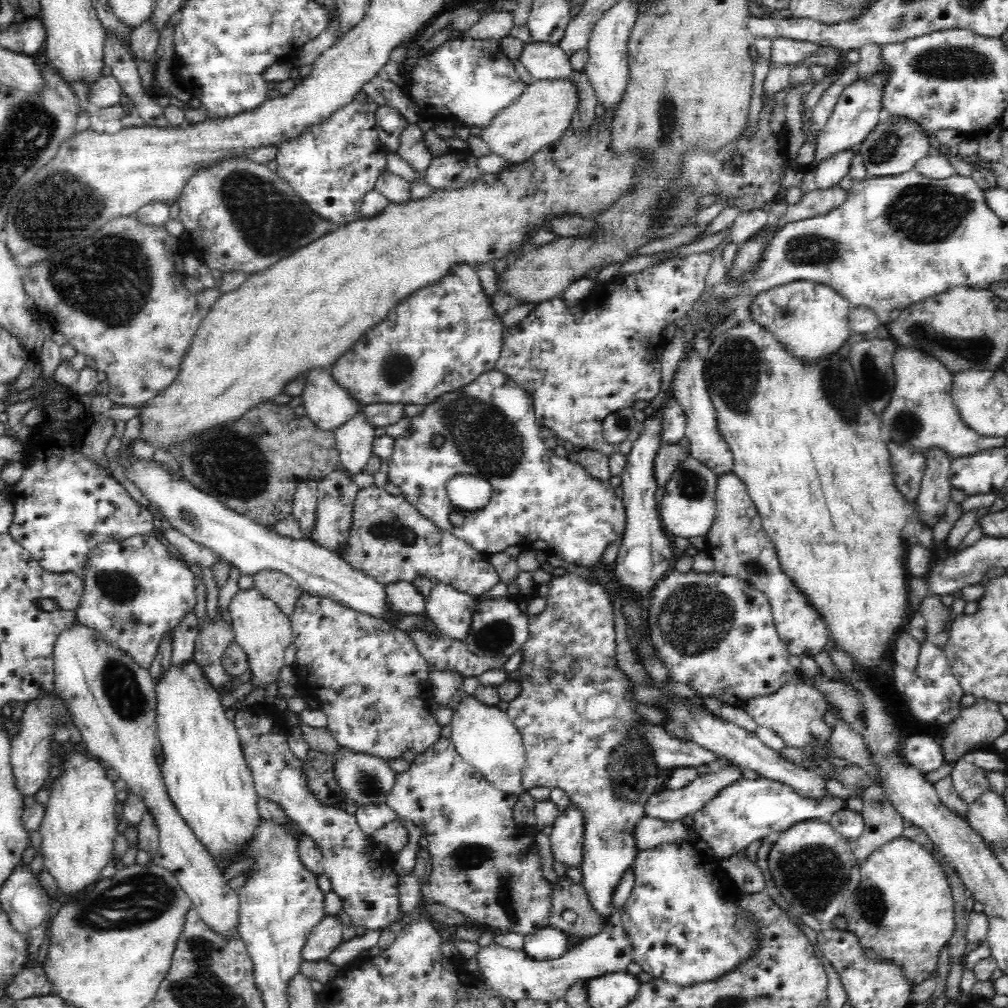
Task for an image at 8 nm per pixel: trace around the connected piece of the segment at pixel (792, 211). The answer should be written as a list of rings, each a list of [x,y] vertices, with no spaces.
[[[839,185],[804,193],[798,203],[788,205],[786,213],[776,220],[776,225],[781,228],[788,221],[822,216],[833,208],[838,208],[846,200],[847,193]]]

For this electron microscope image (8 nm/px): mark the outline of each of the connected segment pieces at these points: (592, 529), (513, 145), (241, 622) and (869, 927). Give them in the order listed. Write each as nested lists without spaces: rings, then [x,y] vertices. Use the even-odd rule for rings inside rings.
[[[496,369],[483,372],[470,384],[444,393],[427,404],[422,414],[412,417],[409,433],[395,439],[387,478],[402,491],[403,498],[414,505],[422,516],[438,528],[467,542],[478,552],[490,555],[505,552],[508,546],[527,548],[532,542],[543,540],[549,554],[566,562],[586,568],[603,567],[604,550],[625,532],[626,509],[623,498],[618,498],[609,481],[593,478],[579,463],[556,456],[553,450],[544,445],[539,428],[527,392]],[[434,434],[445,438],[444,445],[437,449],[430,445],[430,438]],[[462,474],[486,480],[492,486],[492,495],[486,507],[480,510],[465,510],[466,522],[462,527],[453,529],[448,522],[448,516],[449,512],[457,508],[450,503],[446,483],[454,476]]]
[[[573,78],[533,81],[508,108],[504,108],[482,132],[490,152],[505,158],[509,164],[522,164],[546,145],[554,144],[568,129],[580,106]]]
[[[252,588],[246,592],[238,591],[232,598],[230,604],[230,623],[234,627],[234,640],[244,649],[246,658],[248,659],[248,669],[250,674],[249,682],[254,688],[265,688],[269,684],[276,683],[280,680],[280,672],[285,667],[284,652],[292,643],[292,627],[291,620],[278,609],[274,601],[267,600]]]
[[[904,836],[882,844],[864,858],[859,873],[857,888],[848,896],[841,910],[847,920],[847,930],[858,937],[864,949],[870,949],[902,967],[904,977],[910,979],[912,986],[919,985],[936,970],[938,953],[954,933],[955,910],[946,873],[920,843]]]

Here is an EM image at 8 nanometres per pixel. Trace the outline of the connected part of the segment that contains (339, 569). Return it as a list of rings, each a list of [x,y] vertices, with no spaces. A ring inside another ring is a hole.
[[[120,458],[118,462],[126,466],[128,480],[142,491],[148,501],[152,500],[156,506],[160,506],[164,516],[172,522],[173,529],[231,563],[238,568],[240,574],[254,576],[262,569],[278,571],[293,578],[298,587],[311,596],[328,598],[336,604],[373,618],[384,618],[387,609],[385,588],[372,577],[366,576],[366,573],[346,563],[338,552],[304,538],[292,540],[281,536],[272,528],[266,528],[241,516],[210,494],[201,492],[185,479],[181,480],[176,474],[170,476],[157,462],[132,460],[132,464],[126,464],[126,458]]]

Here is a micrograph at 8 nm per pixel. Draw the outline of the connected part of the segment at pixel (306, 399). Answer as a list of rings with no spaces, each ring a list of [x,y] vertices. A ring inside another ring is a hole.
[[[310,369],[306,374],[305,387],[300,398],[302,399],[305,414],[323,431],[334,431],[348,419],[362,412],[362,406],[349,395],[341,385],[334,380],[329,370]]]

